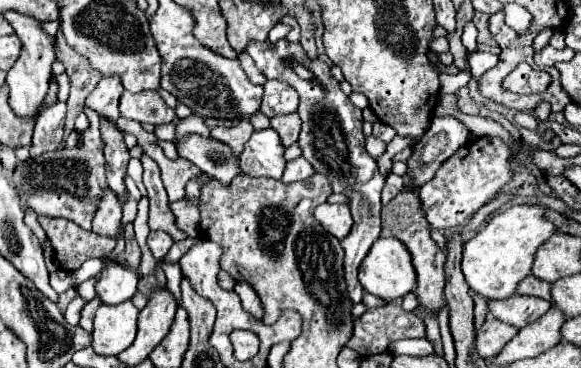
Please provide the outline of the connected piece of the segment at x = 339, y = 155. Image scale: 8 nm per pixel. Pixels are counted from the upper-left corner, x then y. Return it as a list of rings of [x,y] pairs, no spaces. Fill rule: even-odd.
[[[286,39],[278,43],[270,41],[250,41],[244,49],[256,63],[256,67],[266,75],[266,79],[278,79],[292,85],[300,95],[298,115],[302,119],[300,147],[302,155],[312,163],[316,173],[328,177],[334,193],[342,193],[350,199],[352,211],[352,231],[340,241],[346,257],[344,257],[344,277],[348,285],[350,299],[354,303],[362,301],[364,289],[358,281],[358,267],[362,259],[368,255],[372,243],[380,237],[380,193],[384,187],[384,177],[378,171],[376,159],[366,151],[366,139],[362,133],[362,111],[354,107],[338,87],[338,81],[330,73],[330,65],[320,59],[306,57],[300,43],[290,43]]]

